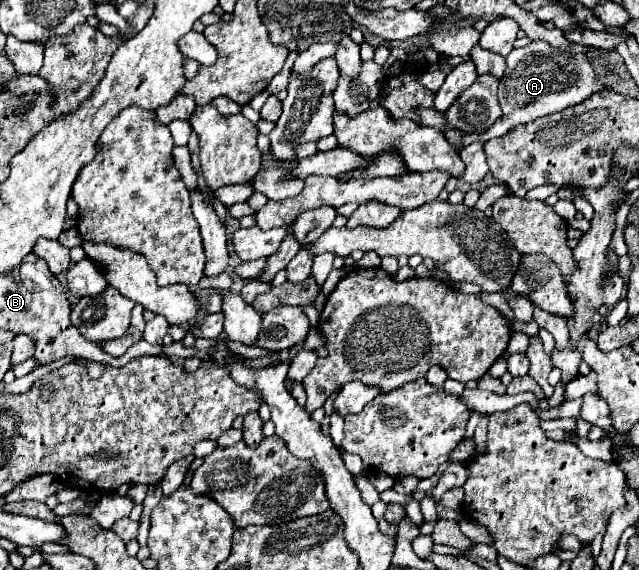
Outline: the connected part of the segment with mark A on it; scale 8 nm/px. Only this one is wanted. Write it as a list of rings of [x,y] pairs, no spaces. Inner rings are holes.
[[[533,40],[529,46],[521,50],[511,50],[507,56],[507,68],[499,82],[499,100],[501,108],[505,112],[503,120],[493,124],[485,136],[473,136],[463,134],[463,146],[471,142],[487,142],[491,138],[499,138],[511,128],[527,122],[535,122],[537,118],[549,116],[553,112],[559,112],[567,106],[575,106],[585,102],[593,92],[603,88],[607,84],[607,76],[615,74],[613,70],[607,70],[605,74],[599,72],[599,64],[595,58],[591,58],[585,52],[565,52],[549,46],[545,40]]]

